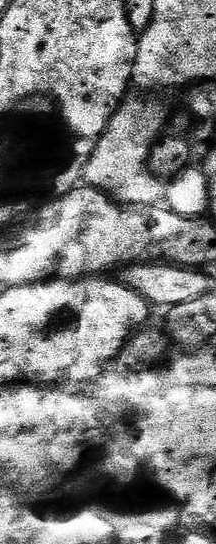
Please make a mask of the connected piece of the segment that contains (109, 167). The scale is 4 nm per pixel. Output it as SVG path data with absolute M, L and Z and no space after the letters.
M126 98L111 117L99 145L95 145L95 153L87 161L83 179L88 186L112 195L118 203L157 205L162 202L166 184L150 171L147 160L155 140L166 130L167 113L165 117L164 105L153 99L133 98Z

